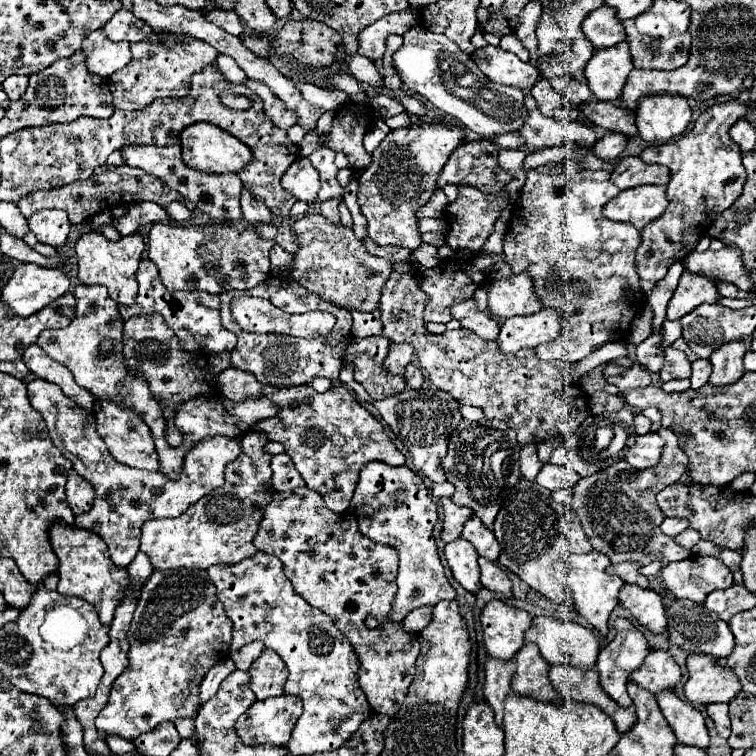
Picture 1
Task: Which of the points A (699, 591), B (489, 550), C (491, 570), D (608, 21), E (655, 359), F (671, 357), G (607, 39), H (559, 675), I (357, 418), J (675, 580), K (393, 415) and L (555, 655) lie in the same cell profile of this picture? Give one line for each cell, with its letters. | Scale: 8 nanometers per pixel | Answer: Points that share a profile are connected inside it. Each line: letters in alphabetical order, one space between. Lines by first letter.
A J
B
C
D G
E
F
H
I
K
L

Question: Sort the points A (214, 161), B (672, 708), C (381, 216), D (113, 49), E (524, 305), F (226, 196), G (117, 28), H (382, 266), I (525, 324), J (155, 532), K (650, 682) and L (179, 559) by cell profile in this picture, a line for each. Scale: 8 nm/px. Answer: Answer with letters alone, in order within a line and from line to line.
A
B
C
D
E
F
G
H
I
J L
K

